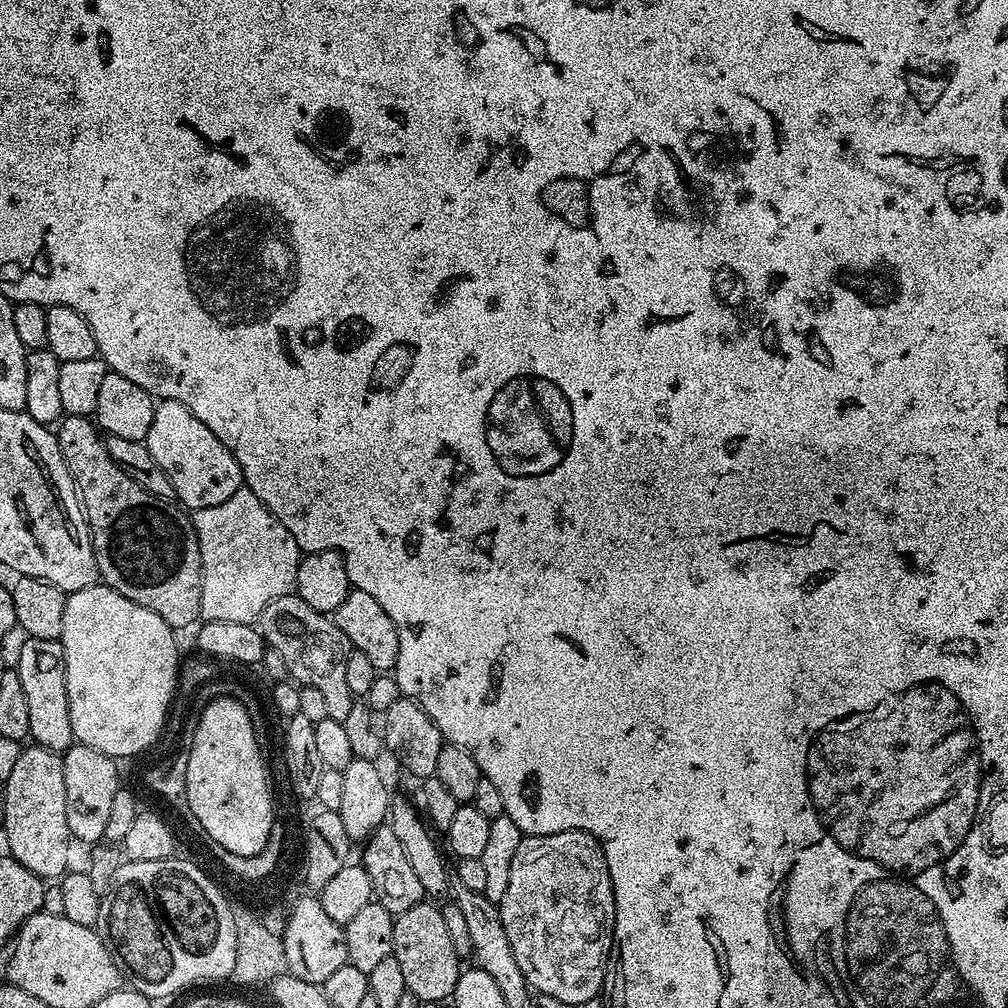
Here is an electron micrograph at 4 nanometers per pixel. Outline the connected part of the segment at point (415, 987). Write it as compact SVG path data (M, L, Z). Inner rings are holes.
M435 903L415 904L401 916L395 917L391 954L398 958L408 992L417 996L425 1005L436 1004L439 1000L447 1001L462 971L462 958L454 950L454 942L450 942L444 913L432 904Z

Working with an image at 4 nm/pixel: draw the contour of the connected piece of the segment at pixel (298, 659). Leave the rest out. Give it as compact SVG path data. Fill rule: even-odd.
M293 594L274 598L274 602L262 610L258 627L265 645L278 650L282 662L286 662L289 677L297 685L314 686L314 690L324 695L328 719L344 721L354 702L350 686L346 683L346 658L350 645L335 619L306 606L300 596Z

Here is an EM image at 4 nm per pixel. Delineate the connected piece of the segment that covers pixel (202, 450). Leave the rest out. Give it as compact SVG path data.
M162 400L157 403L154 422L150 422L150 434L144 444L154 462L166 470L166 478L170 478L176 491L176 500L184 503L188 510L218 506L242 487L240 463L234 454L218 442L206 422L198 422L182 402Z

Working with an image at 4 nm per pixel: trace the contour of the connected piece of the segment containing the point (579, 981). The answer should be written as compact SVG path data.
M559 832L549 836L524 836L520 841L518 850L514 853L514 862L510 862L510 882L506 886L506 894L502 894L499 902L500 917L506 938L510 942L510 950L514 950L514 958L518 958L518 966L522 966L522 974L526 978L529 988L548 996L549 1001L558 1002L590 1002L601 995L600 987L605 987L604 971L609 971L610 957L614 952L612 931L616 921L614 910L614 890L610 882L610 874L606 866L604 852L600 849L600 843L589 832Z

